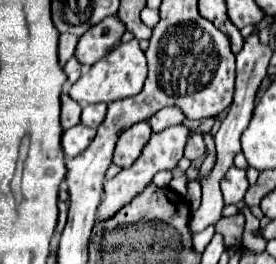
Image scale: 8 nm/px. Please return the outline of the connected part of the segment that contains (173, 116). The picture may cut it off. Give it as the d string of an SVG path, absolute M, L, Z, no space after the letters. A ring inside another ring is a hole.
M170 106L170 108L162 108L162 110L158 110L158 112L148 120L148 124L152 126L152 132L162 132L162 130L168 128L168 126L182 124L184 118L186 118L186 116L180 112L180 108Z

